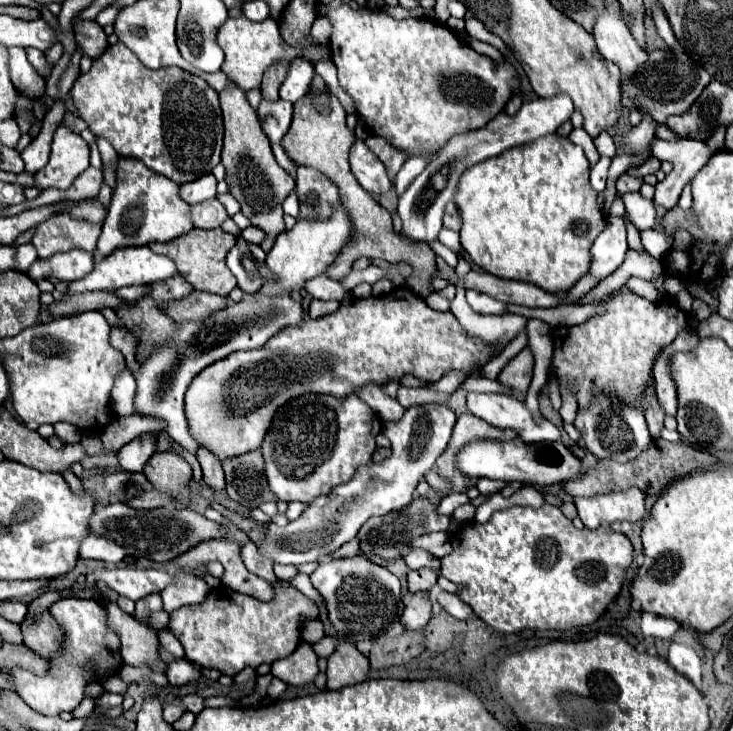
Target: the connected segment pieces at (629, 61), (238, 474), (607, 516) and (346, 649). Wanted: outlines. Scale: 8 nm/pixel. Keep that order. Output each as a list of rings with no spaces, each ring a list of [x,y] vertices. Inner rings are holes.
[[[613,5],[597,17],[593,35],[599,53],[619,67],[621,83],[629,81],[639,69],[639,65],[647,61],[647,53],[637,45],[637,41],[633,39],[631,31],[627,29]]]
[[[259,449],[237,455],[235,459],[225,459],[223,469],[227,495],[233,501],[243,507],[259,507],[265,501],[275,501],[275,495],[271,495],[271,489],[267,487],[265,463]]]
[[[631,487],[619,493],[575,497],[575,507],[579,511],[579,519],[591,531],[601,525],[611,525],[613,521],[637,523],[645,517],[645,493]]]
[[[339,639],[327,665],[327,689],[343,689],[363,683],[369,675],[369,659],[349,641]]]

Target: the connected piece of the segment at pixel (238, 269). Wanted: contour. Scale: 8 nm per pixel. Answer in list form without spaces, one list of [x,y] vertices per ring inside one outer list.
[[[239,237],[233,249],[227,253],[227,267],[237,277],[237,285],[245,293],[255,293],[269,275],[265,265],[265,251],[259,245],[245,241],[243,237]]]

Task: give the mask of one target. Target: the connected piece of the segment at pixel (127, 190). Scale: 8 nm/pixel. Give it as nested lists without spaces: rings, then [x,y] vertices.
[[[119,157],[117,183],[97,243],[99,257],[105,257],[119,247],[139,247],[151,241],[171,241],[191,231],[193,227],[191,205],[179,197],[179,185],[175,181],[151,171],[139,159]]]

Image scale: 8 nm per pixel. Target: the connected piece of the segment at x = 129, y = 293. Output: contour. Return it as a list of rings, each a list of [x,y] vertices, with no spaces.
[[[143,285],[143,287],[125,287],[125,289],[117,289],[117,291],[115,291],[115,295],[125,297],[125,301],[135,301],[137,297],[145,295],[147,291],[149,291],[149,287],[147,287],[147,285]]]

